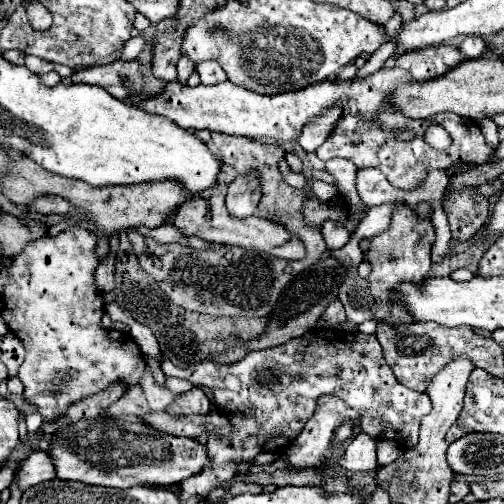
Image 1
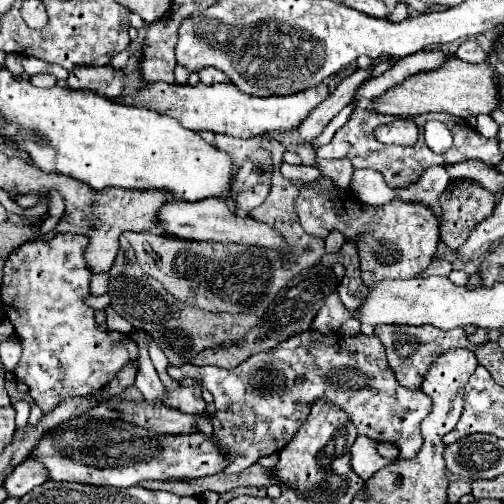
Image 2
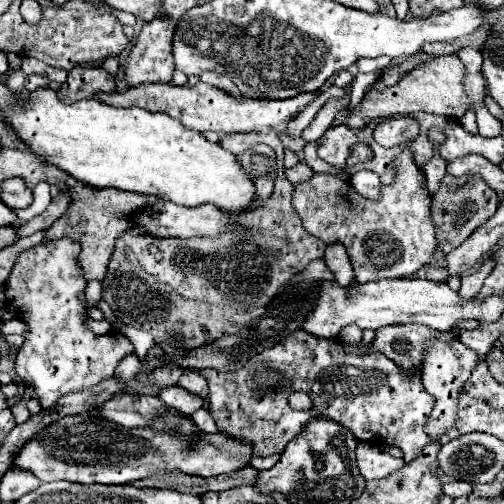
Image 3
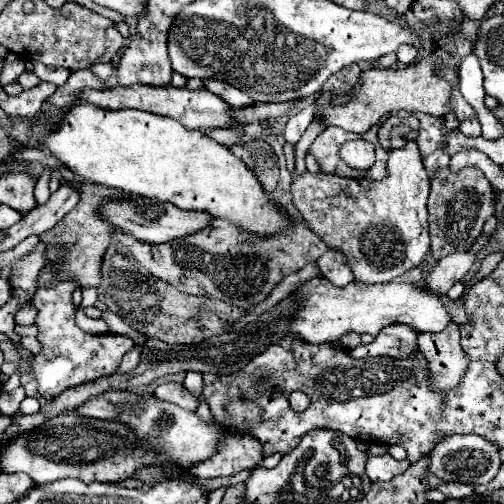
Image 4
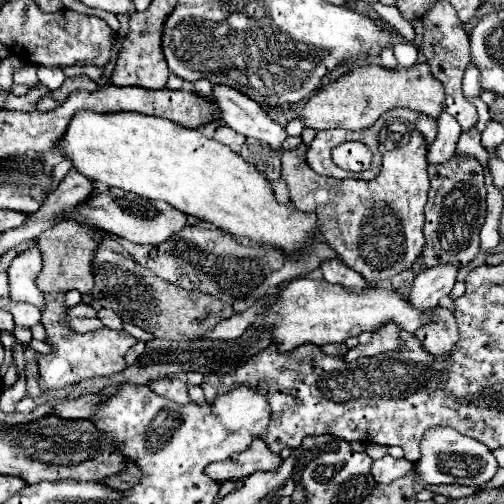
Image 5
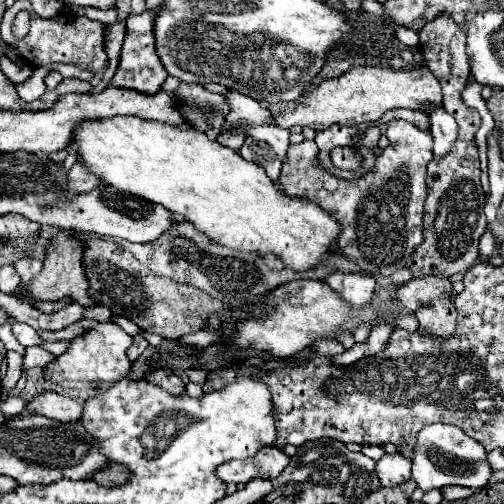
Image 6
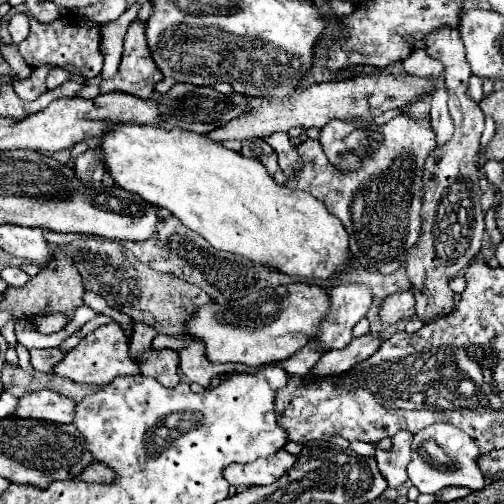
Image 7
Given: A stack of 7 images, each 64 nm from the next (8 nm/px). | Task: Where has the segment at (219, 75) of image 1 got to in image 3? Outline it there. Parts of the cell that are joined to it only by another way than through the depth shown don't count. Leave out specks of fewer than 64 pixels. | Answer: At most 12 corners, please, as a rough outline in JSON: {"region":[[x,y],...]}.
{"region":[[202,72],[200,80],[240,96],[236,84],[218,72]]}

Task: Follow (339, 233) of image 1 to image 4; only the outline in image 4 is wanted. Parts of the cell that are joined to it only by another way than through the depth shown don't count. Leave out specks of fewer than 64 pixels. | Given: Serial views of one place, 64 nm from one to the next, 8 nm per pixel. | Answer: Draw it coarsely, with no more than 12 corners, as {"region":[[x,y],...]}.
{"region":[[328,250],[318,266],[334,286],[354,282],[340,250]]}

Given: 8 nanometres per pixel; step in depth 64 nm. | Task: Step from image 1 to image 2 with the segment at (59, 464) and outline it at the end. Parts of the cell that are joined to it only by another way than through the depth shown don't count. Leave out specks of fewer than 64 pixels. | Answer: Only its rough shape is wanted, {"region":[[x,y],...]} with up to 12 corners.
{"region":[[80,416],[30,456],[50,480],[130,488],[204,478],[212,438]]}

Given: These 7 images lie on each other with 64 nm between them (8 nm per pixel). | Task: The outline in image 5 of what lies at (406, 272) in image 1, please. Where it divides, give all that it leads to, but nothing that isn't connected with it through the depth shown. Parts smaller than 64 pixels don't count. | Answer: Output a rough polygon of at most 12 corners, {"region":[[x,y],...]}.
{"region":[[412,130],[370,182],[282,154],[300,212],[370,284],[426,244],[428,148]]}

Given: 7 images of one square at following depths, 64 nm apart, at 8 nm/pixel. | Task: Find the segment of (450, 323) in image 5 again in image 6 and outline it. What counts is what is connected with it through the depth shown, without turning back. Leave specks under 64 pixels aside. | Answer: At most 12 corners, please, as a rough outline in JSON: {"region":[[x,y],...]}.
{"region":[[436,298],[416,312],[418,332],[446,340],[456,328],[454,302]]}

